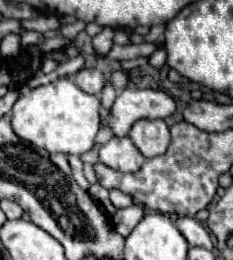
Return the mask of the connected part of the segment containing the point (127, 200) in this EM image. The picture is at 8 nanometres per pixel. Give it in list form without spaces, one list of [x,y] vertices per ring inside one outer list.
[[[113,189],[113,191],[109,193],[109,199],[111,199],[111,203],[113,203],[117,209],[121,209],[121,207],[129,207],[129,205],[133,203],[129,195],[125,195],[125,193],[117,191],[117,189]]]

